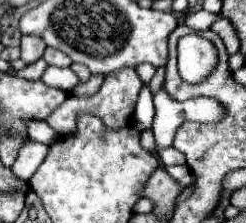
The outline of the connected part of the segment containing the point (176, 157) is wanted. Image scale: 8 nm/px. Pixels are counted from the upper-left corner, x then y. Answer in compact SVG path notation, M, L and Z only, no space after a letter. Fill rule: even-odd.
M175 147L161 149L161 151L159 151L159 157L161 157L161 161L163 161L163 165L165 165L165 167L167 167L167 165L181 165L181 163L185 163L183 153L175 151Z

